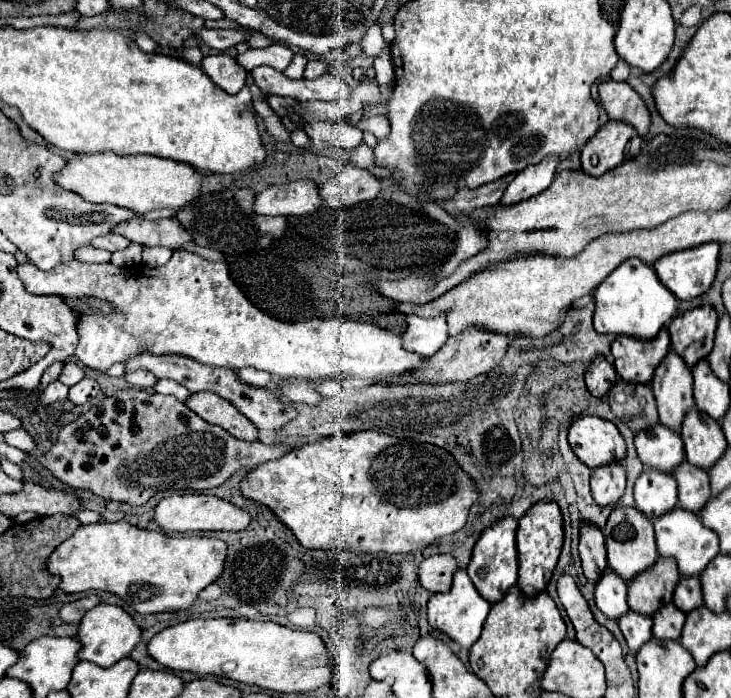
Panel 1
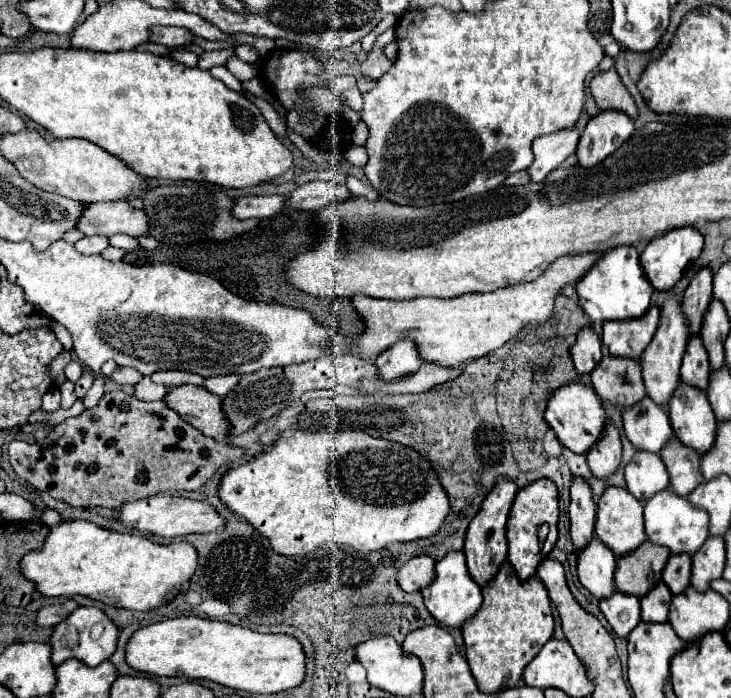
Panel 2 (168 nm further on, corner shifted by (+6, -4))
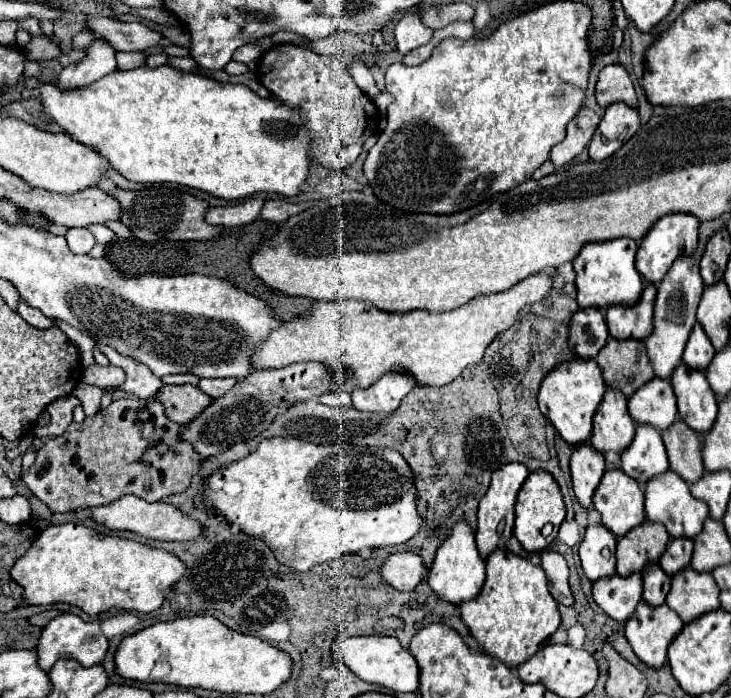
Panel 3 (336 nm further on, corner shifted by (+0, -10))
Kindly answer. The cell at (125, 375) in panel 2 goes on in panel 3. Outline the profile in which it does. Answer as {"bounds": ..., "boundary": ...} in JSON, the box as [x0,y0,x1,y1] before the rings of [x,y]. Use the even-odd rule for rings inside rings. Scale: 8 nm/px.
{"bounds":[83,365,125,389],"boundary":[[[91,365],[83,371],[83,381],[89,385],[97,385],[101,389],[105,387],[119,387],[125,379],[125,371],[121,367],[101,367],[101,365]]]}

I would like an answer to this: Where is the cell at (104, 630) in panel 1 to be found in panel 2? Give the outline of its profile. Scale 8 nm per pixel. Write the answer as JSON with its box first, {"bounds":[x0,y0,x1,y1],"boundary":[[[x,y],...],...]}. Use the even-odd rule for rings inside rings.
{"bounds":[51,607,119,667],"boundary":[[[79,607],[65,621],[61,621],[61,625],[55,625],[55,631],[53,631],[53,637],[51,637],[51,647],[53,647],[51,661],[55,665],[61,665],[63,661],[75,657],[75,659],[83,661],[85,665],[95,667],[95,665],[101,665],[103,661],[107,661],[115,653],[117,639],[119,639],[119,627],[101,609],[97,609],[97,607]],[[95,623],[101,623],[103,629],[105,629],[99,639],[89,637],[89,629]]]}

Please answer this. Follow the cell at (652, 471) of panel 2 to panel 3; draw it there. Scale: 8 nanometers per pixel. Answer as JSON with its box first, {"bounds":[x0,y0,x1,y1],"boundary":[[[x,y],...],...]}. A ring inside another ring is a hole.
{"bounds":[621,423,669,483],"boundary":[[[647,423],[637,425],[631,445],[621,451],[621,469],[641,483],[647,483],[647,479],[669,469],[659,429]]]}

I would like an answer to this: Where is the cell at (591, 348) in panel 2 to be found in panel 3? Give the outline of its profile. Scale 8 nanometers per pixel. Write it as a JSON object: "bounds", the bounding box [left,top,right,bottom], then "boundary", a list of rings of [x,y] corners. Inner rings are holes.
{"bounds":[569,307,609,357],"boundary":[[[587,307],[573,313],[569,321],[569,347],[577,357],[595,357],[607,343],[609,331],[603,311]]]}

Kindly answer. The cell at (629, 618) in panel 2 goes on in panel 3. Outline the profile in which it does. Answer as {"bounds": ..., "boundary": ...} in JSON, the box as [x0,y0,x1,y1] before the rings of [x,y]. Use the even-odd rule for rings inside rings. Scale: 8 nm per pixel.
{"bounds":[593,573,643,623],"boundary":[[[613,573],[593,583],[593,599],[615,621],[625,623],[627,615],[635,611],[641,599],[641,587],[643,587],[641,573],[633,573],[627,577]]]}

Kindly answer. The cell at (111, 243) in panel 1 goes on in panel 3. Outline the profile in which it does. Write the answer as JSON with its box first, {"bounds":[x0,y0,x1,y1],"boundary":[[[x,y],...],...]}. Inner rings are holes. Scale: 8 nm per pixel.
{"bounds":[65,229,95,253],"boundary":[[[67,229],[65,241],[73,253],[89,253],[95,245],[95,237],[87,229]]]}

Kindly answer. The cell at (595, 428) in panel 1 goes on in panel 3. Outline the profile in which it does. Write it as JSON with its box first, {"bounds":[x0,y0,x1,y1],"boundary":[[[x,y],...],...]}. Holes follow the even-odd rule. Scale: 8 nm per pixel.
{"bounds":[537,359,605,443],"boundary":[[[573,359],[555,365],[541,381],[537,401],[543,415],[557,427],[561,437],[571,443],[585,443],[591,437],[593,415],[603,399],[605,381],[595,359]]]}

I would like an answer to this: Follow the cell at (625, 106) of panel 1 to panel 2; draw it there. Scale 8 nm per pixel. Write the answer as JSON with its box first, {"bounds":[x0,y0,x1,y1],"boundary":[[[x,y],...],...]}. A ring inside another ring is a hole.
{"bounds":[591,69,637,119],"boundary":[[[609,69],[605,73],[597,73],[591,81],[591,93],[595,97],[595,103],[601,111],[623,111],[631,119],[637,117],[637,107],[625,85],[621,83],[615,69]]]}

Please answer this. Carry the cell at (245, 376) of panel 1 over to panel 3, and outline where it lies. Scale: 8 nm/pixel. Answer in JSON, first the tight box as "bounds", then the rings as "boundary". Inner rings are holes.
{"bounds":[199,379,237,399],"boundary":[[[199,379],[199,389],[209,397],[217,399],[225,395],[237,381],[235,379]]]}

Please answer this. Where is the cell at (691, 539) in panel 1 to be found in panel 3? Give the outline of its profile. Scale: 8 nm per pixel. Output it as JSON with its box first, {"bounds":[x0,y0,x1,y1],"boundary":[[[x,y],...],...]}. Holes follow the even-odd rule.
{"bounds":[645,469,709,539],"boundary":[[[671,469],[661,475],[655,475],[653,479],[647,481],[647,485],[645,485],[645,513],[647,513],[647,519],[663,523],[671,537],[691,537],[691,539],[695,535],[699,535],[705,519],[709,517],[707,503],[691,497],[689,483],[685,483]]]}

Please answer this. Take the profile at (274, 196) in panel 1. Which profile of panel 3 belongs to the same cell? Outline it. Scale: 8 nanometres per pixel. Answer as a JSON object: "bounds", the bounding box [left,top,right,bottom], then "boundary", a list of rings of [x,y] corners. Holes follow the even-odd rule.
{"bounds":[205,197,263,227],"boundary":[[[251,197],[251,199],[237,203],[237,205],[207,209],[205,221],[215,227],[243,227],[259,217],[261,207],[263,207],[263,199]]]}

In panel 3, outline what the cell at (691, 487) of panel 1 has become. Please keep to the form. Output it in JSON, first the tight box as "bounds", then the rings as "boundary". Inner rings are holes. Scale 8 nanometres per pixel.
{"bounds":[661,419,703,483],"boundary":[[[677,419],[667,431],[661,431],[661,437],[669,455],[669,467],[679,473],[687,483],[695,483],[695,479],[703,475],[703,435]]]}

